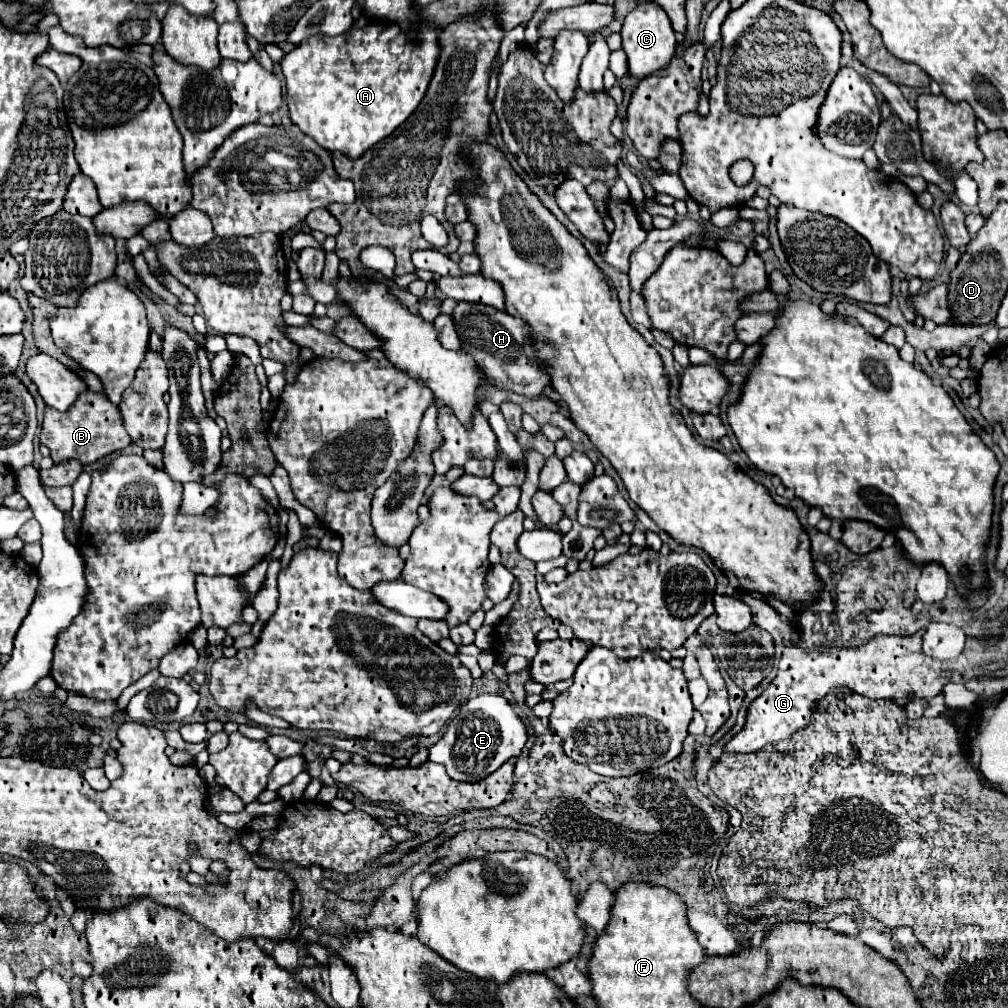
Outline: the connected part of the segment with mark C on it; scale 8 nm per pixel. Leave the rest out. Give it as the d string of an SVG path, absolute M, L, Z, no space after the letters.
M646 1L646 3L636 5L636 9L632 9L626 15L626 21L624 21L620 35L622 35L622 49L628 53L630 77L634 81L640 81L646 75L666 67L666 63L670 63L670 59L674 57L674 49L676 49L674 29L670 25L666 11L658 3Z

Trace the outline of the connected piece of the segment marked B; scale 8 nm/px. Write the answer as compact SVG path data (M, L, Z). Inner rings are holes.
M86 389L68 411L60 413L52 407L46 407L40 443L50 449L50 457L54 459L54 463L76 459L82 465L90 465L114 451L128 447L132 441L124 429L120 409L104 393L94 393Z

